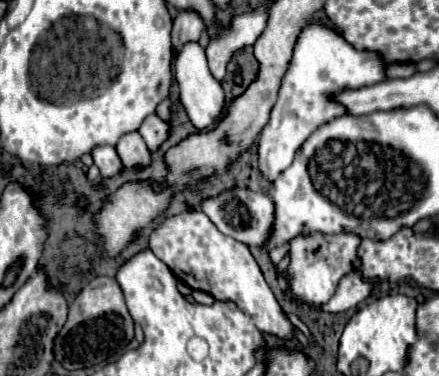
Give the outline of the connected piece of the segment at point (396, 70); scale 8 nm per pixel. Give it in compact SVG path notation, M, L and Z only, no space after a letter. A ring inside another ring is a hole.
M406 62L406 64L390 64L386 74L394 74L394 78L408 78L416 72L416 64L414 62Z

